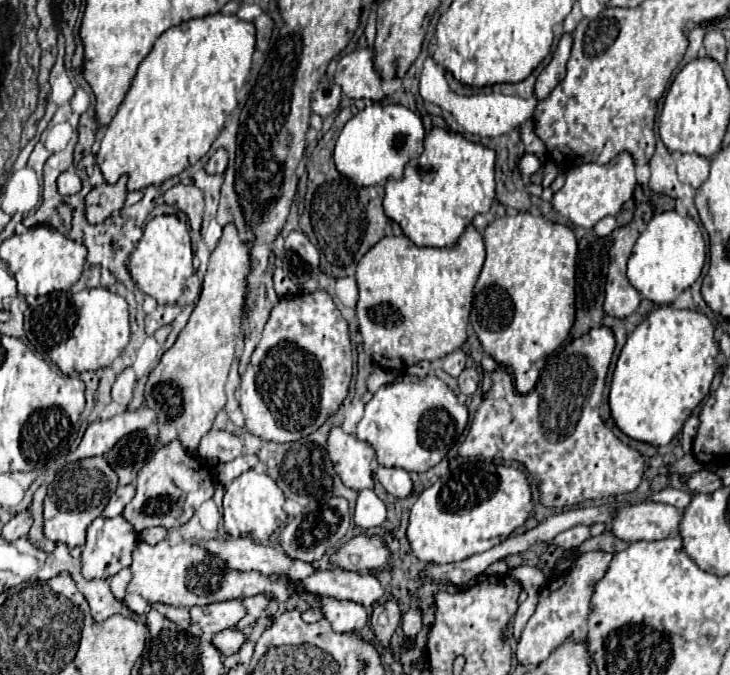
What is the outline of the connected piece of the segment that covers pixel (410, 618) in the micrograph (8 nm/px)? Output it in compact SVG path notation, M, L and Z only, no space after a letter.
M410 608L404 618L402 618L402 630L406 636L416 636L422 628L422 610L420 608Z

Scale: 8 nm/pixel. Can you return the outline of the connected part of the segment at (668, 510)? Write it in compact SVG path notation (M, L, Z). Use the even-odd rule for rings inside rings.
M638 502L622 506L612 522L612 532L626 542L664 540L678 536L682 512L670 504Z

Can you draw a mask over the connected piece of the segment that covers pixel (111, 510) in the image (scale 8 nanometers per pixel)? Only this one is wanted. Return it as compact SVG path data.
M136 484L120 486L120 488L114 492L114 496L110 498L110 502L108 502L108 506L104 508L102 516L104 516L104 518L112 518L112 516L122 514L124 506L134 498L134 492L136 492Z

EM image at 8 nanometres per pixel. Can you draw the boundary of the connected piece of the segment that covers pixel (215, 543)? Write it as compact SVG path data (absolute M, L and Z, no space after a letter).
M216 538L216 540L208 540L202 544L208 552L214 552L216 556L220 556L222 560L226 560L226 564L234 570L254 570L254 572L260 572L264 576L270 576L270 574L278 574L282 580L288 580L288 582L302 582L306 576L312 576L316 572L316 568L308 562L302 562L302 560L294 560L290 558L280 546L262 546L262 544L256 544L254 540L250 538L238 538L238 540L222 540L222 538Z

